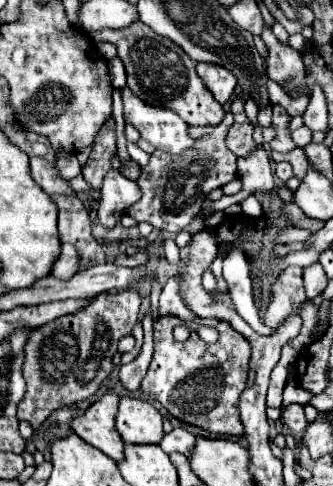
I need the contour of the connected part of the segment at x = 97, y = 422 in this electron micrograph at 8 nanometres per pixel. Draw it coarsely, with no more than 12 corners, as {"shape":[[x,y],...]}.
{"shape":[[108,393],[72,429],[118,463],[124,441],[114,427],[118,397]]}

